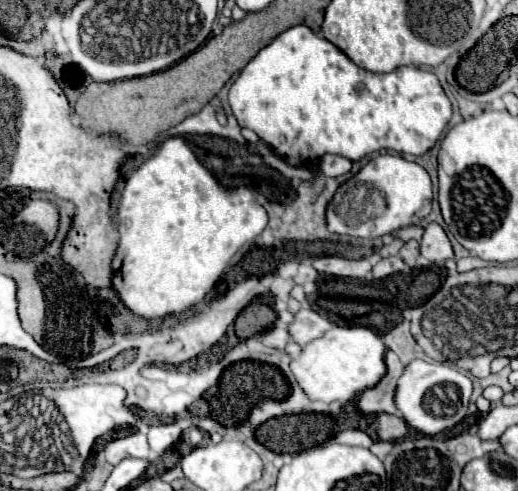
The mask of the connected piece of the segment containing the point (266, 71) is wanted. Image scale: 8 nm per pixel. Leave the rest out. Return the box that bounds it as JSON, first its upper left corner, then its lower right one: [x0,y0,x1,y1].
[229,25,451,165]

